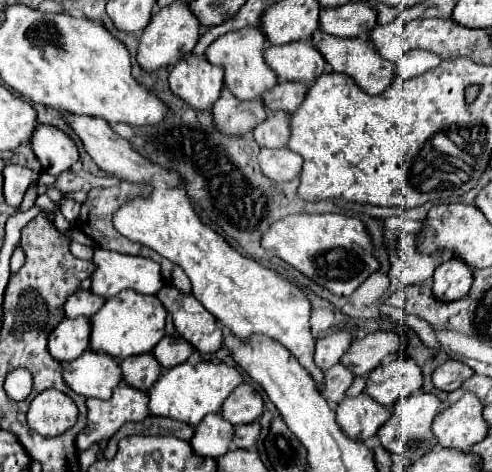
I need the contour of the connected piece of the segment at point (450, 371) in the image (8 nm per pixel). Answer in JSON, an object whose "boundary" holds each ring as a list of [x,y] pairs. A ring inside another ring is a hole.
{"boundary":[[[446,361],[444,365],[440,365],[434,373],[432,373],[432,385],[440,391],[454,391],[458,389],[468,377],[472,377],[474,373],[460,361]]]}

